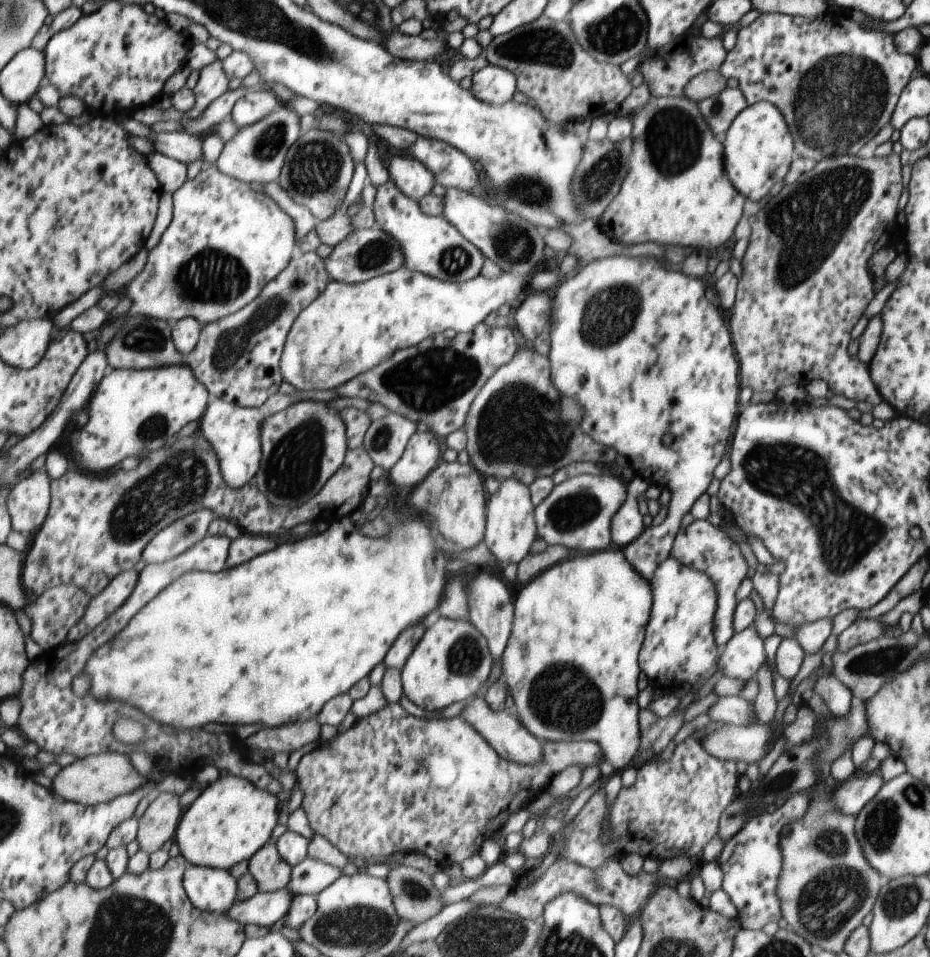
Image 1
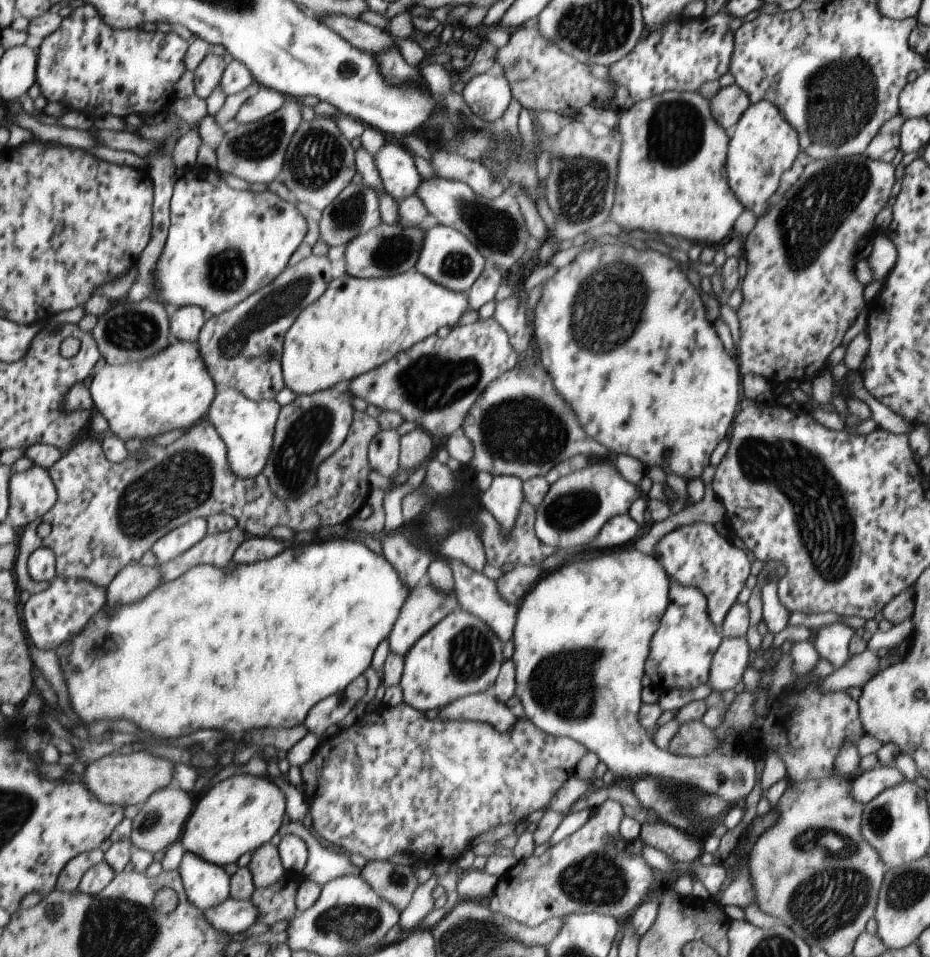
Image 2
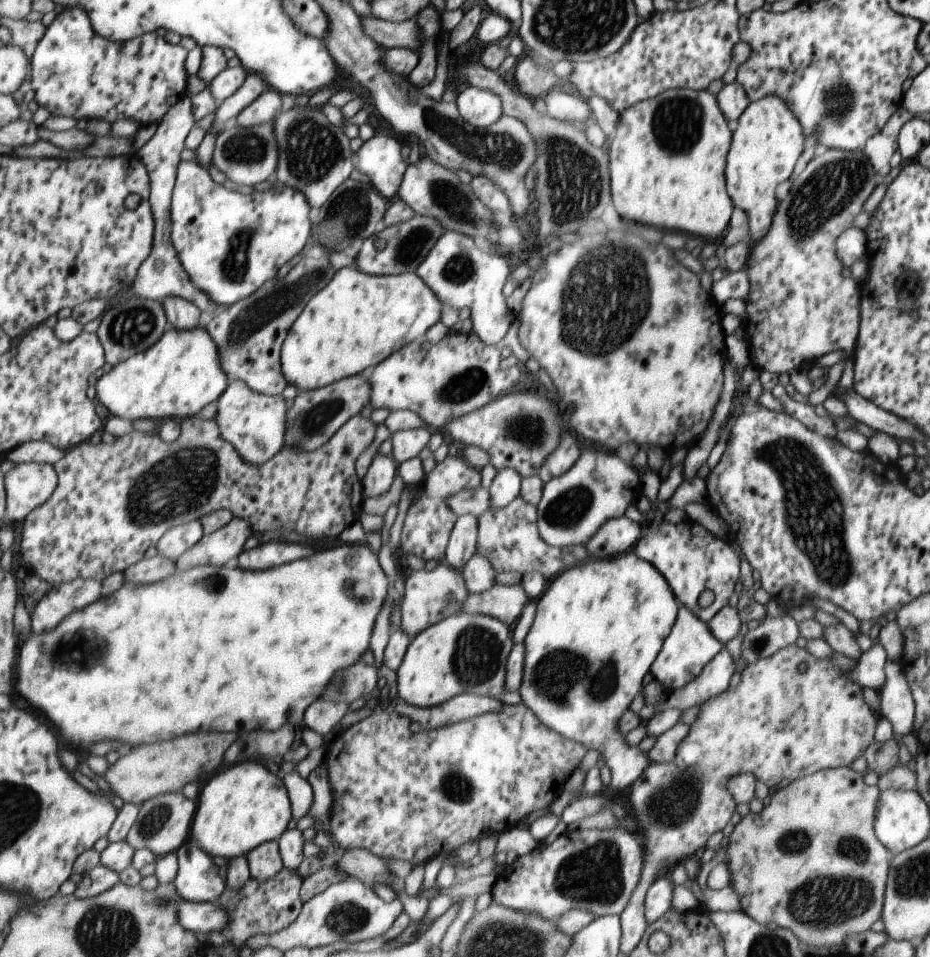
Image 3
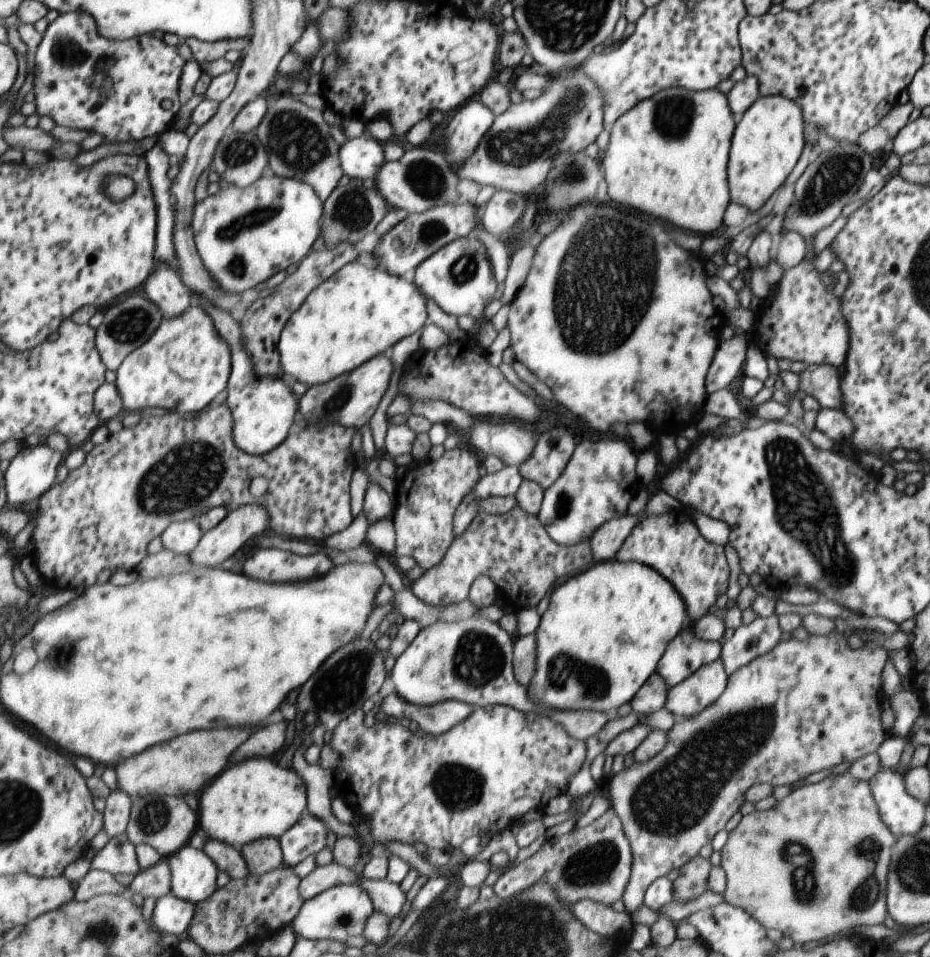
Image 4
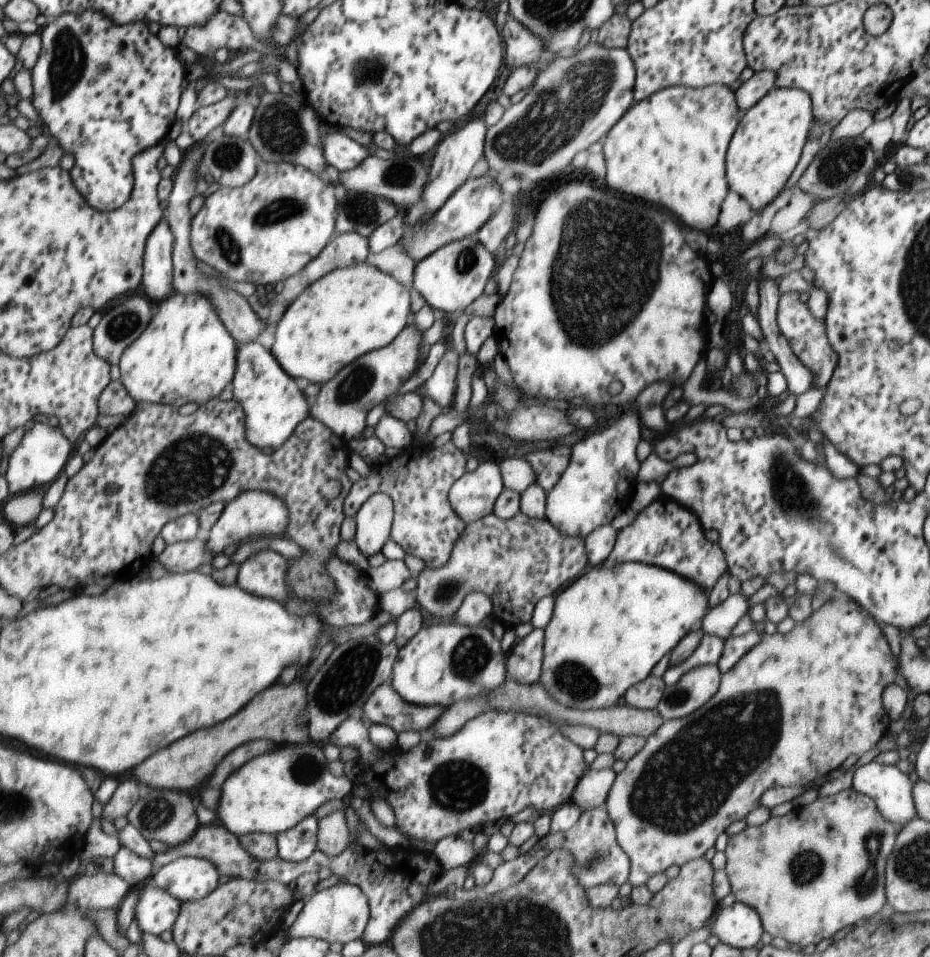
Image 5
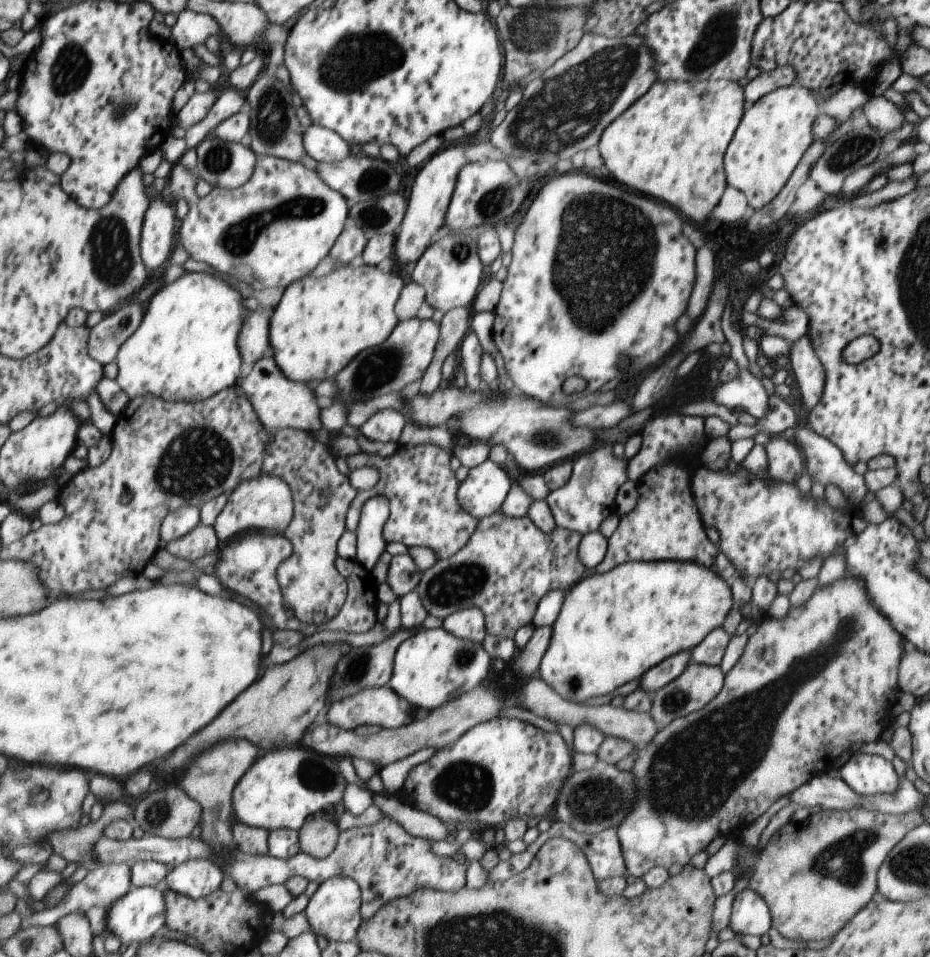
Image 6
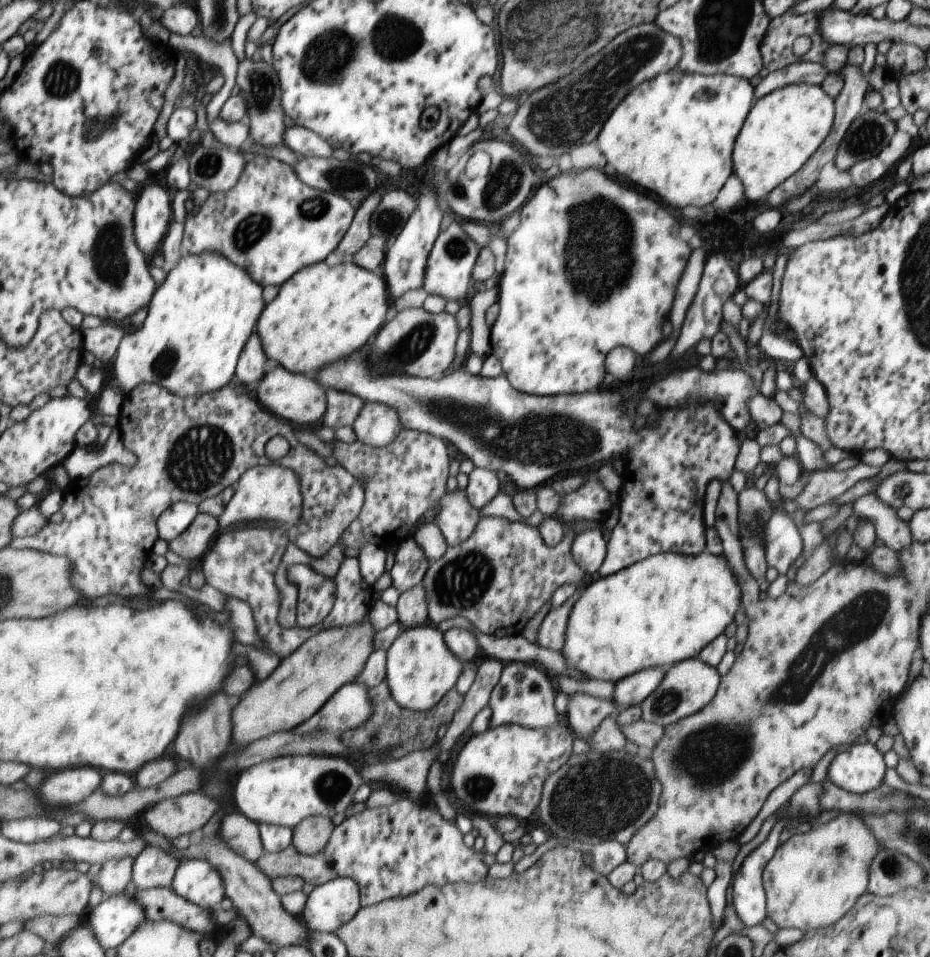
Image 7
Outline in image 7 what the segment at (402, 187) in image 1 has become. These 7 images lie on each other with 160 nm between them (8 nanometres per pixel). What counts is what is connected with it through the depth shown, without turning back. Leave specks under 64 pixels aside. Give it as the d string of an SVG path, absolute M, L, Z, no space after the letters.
M296 124L291 126L291 128L287 128L285 145L291 148L293 152L297 152L301 158L331 159L333 157L333 150L335 150L317 132Z

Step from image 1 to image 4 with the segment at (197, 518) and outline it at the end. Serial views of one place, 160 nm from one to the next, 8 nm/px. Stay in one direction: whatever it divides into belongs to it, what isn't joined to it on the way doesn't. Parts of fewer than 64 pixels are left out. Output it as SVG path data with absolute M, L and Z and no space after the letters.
M187 519L170 524L163 532L163 548L190 555L198 547L204 532L197 519Z

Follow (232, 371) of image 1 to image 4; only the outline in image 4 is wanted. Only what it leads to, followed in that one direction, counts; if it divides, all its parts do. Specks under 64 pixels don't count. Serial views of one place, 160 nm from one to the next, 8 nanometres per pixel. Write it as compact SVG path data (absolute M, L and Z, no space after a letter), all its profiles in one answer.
M349 241L339 242L335 248L330 249L320 245L315 251L312 250L310 255L302 260L302 263L299 263L294 273L273 289L271 295L256 300L247 308L247 312L239 324L243 329L246 347L254 360L256 376L281 377L279 362L282 362L282 357L278 346L286 324L290 322L294 312L298 311L306 302L306 298L311 292L347 266L347 263L355 261L358 253Z

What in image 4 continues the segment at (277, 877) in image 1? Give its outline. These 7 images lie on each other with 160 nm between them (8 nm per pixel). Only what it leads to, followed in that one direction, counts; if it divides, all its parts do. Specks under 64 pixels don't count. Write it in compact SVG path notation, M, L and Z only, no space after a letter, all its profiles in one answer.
M275 837L250 842L242 846L241 851L250 866L251 875L266 875L281 868L284 863L282 842Z

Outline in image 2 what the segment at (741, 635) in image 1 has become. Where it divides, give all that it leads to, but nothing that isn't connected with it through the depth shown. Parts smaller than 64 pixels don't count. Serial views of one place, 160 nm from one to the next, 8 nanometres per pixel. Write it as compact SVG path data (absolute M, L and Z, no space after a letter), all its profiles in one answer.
M743 636L723 637L722 644L714 652L710 662L708 687L715 693L733 688L743 674L743 666L749 662L749 648Z

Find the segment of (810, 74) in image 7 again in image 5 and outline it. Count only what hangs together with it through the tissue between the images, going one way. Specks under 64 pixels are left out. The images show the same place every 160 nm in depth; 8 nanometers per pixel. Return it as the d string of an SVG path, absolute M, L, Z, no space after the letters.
M766 70L753 73L735 89L738 107L746 113L760 98L774 88L775 73Z

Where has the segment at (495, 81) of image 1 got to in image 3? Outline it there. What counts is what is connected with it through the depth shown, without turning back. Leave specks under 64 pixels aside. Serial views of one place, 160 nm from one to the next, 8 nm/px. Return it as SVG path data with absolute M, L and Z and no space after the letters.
M471 85L459 93L454 101L464 123L475 129L489 127L502 115L502 103L495 93Z

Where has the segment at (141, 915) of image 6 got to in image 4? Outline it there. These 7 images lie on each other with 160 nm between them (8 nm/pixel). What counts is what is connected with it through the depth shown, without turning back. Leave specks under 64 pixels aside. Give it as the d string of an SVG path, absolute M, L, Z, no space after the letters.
M169 893L156 901L151 918L159 931L178 937L188 932L196 906Z

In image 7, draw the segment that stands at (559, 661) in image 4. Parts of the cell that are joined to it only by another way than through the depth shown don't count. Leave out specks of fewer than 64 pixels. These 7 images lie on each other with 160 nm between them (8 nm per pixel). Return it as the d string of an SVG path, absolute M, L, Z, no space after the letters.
M701 552L697 556L683 556L683 554L659 554L659 556L649 556L647 560L641 560L631 564L615 572L614 575L601 577L591 580L582 589L581 596L575 600L569 616L567 616L567 624L565 624L565 633L563 634L563 648L561 648L561 656L566 664L569 664L573 670L583 675L583 680L603 680L610 683L618 683L619 680L625 679L627 676L634 675L638 671L649 668L666 668L673 664L682 663L683 660L698 657L698 653L702 651L711 640L722 635L725 626L733 620L733 614L739 608L739 585L735 580L733 570L729 570L727 559L722 555L713 556L707 552Z

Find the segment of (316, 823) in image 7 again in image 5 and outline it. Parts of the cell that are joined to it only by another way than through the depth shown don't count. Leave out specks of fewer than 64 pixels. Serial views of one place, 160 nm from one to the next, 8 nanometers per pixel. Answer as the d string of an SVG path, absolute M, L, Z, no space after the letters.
M337 810L319 819L317 836L316 845L320 851L330 857L339 856L347 848L347 843L351 842L345 812Z

